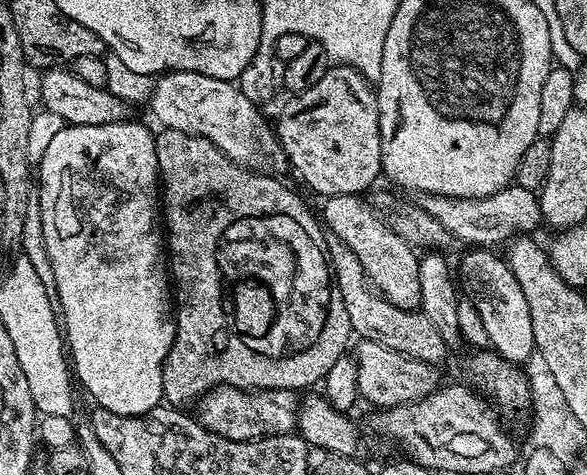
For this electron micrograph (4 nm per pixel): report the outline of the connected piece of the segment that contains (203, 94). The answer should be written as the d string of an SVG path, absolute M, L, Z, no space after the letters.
M169 70L155 79L151 102L152 114L161 127L210 140L227 158L248 170L280 176L289 169L288 157L275 129L260 115L261 107L249 100L235 81Z

